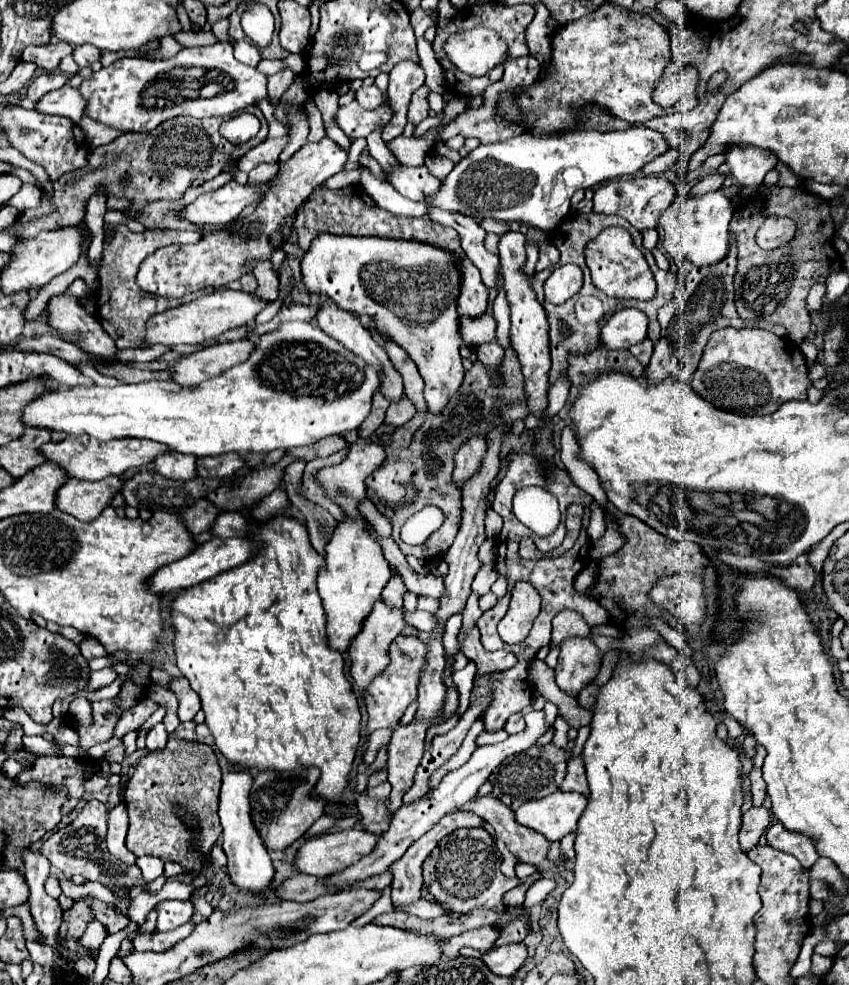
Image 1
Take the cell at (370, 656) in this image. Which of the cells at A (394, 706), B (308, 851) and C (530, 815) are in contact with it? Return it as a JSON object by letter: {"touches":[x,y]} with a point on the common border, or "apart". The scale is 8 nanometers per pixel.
{"A":{"touches":[383,671]},"B":"apart","C":"apart"}

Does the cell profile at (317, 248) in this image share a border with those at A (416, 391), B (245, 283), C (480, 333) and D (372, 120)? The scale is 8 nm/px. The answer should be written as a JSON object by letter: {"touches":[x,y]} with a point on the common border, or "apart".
{"A":{"touches":[417,368]},"B":"apart","C":{"touches":[459,330]},"D":"apart"}

